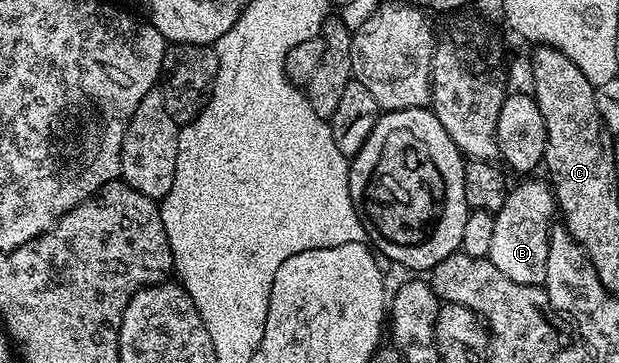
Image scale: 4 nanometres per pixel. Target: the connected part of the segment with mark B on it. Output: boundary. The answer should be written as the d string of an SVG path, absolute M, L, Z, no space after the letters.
M533 179L522 180L525 182L522 185L515 186L514 189L512 186L503 199L503 207L499 207L499 211L493 214L495 231L491 235L491 251L488 259L491 263L495 263L495 267L499 267L499 271L503 271L503 275L507 275L507 279L515 279L515 283L544 286L545 276L547 275L549 231L555 225L555 221L553 221L553 213L555 217L555 198L548 180L529 180Z

